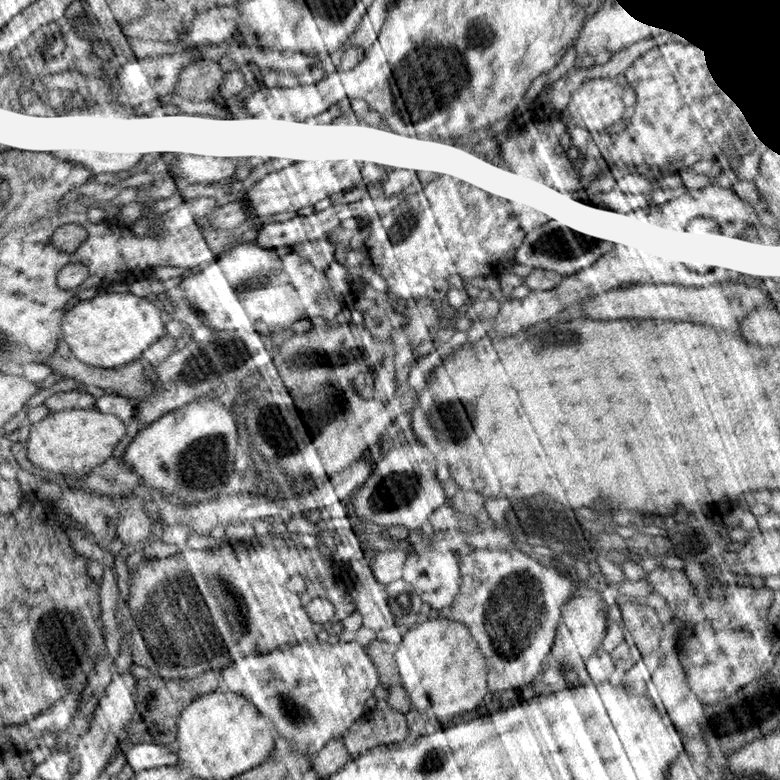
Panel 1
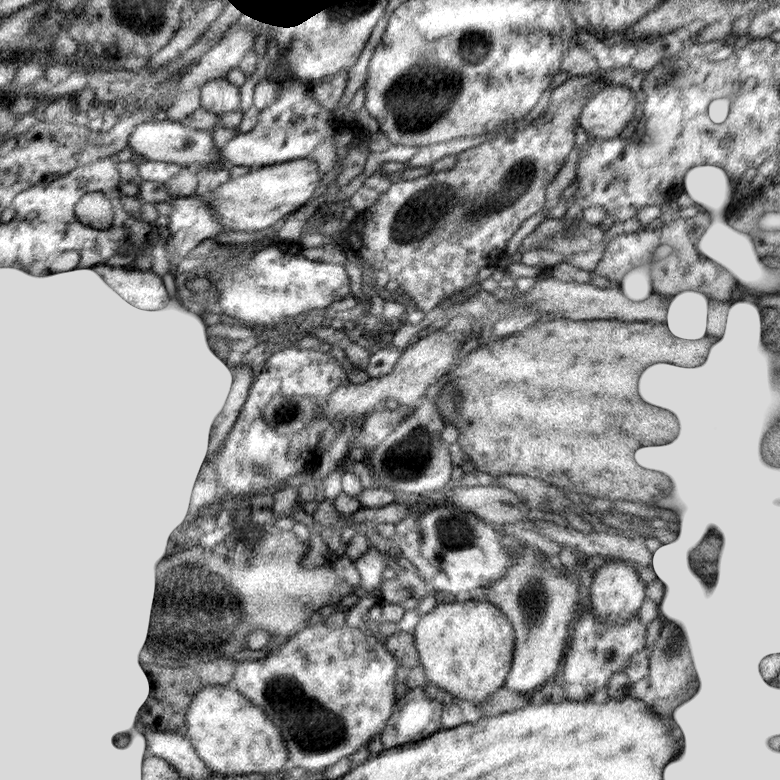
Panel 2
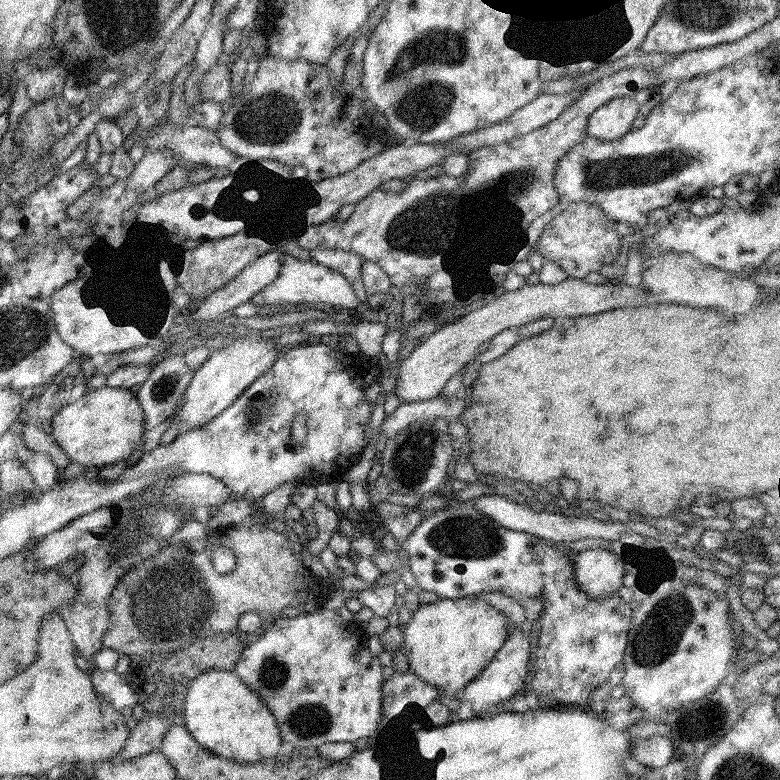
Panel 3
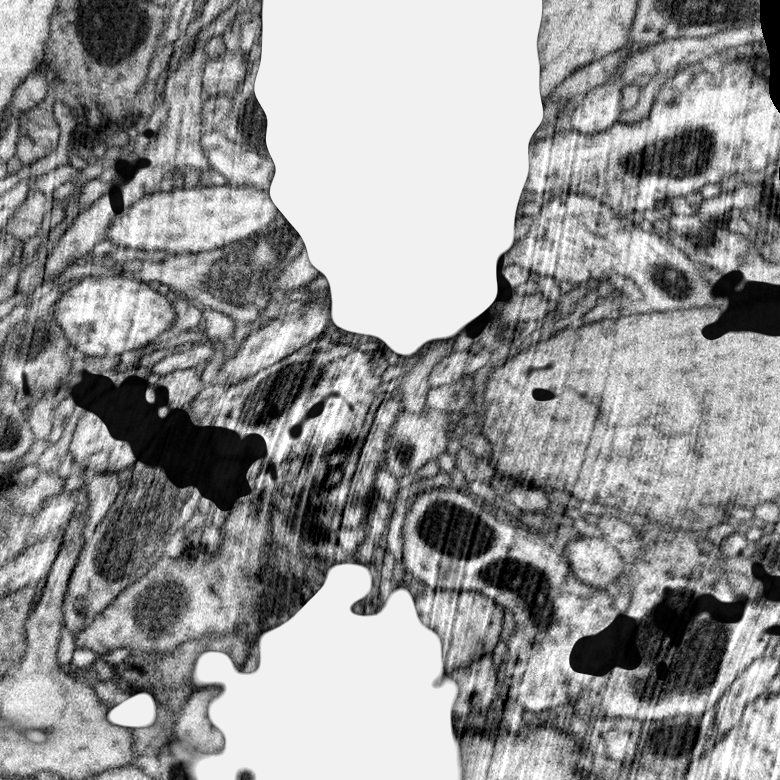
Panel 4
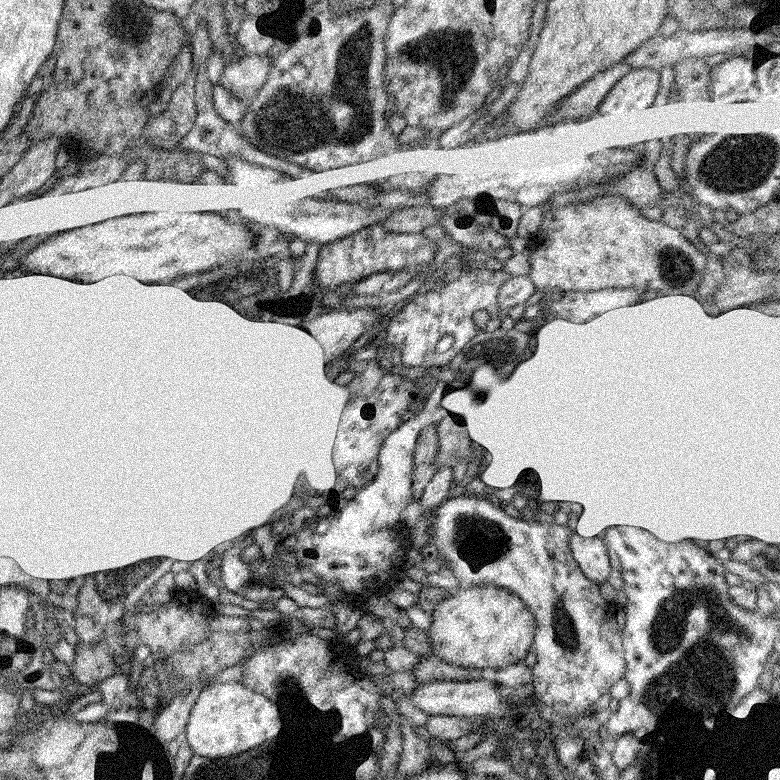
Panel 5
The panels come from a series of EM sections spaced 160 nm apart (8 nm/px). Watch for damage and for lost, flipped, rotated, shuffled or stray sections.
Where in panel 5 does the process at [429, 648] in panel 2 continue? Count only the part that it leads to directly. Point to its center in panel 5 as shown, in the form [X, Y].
[479, 626]

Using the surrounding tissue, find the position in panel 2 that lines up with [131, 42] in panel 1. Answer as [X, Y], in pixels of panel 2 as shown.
[151, 55]

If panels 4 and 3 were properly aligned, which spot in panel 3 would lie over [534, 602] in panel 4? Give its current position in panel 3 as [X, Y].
[548, 603]

